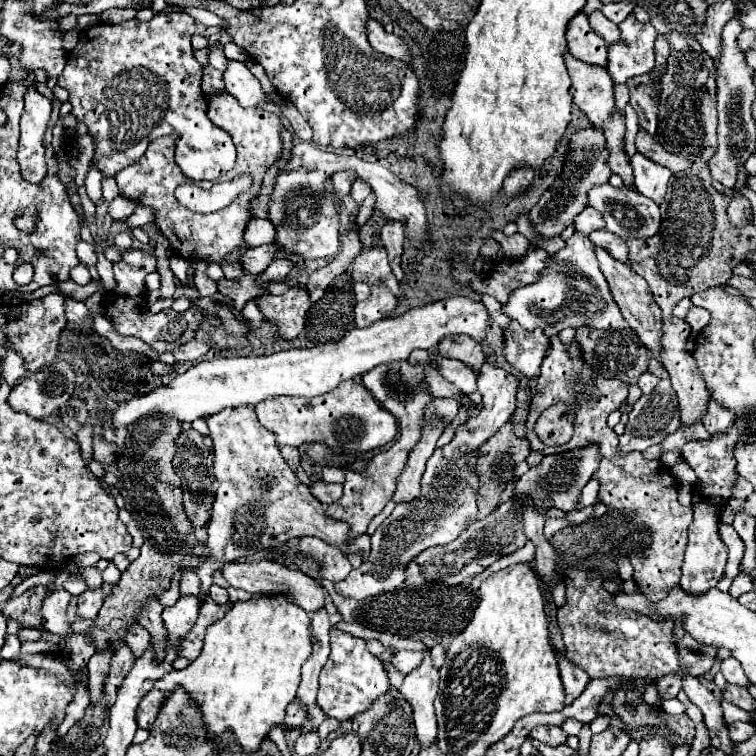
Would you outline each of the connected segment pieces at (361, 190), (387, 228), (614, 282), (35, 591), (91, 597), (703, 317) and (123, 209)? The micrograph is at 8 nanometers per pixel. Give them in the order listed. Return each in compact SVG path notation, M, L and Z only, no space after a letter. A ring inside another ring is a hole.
M355 180L353 182L353 186L351 186L351 196L353 196L353 200L357 202L357 204L361 204L367 196L369 196L369 192L371 192L371 188L367 186L367 182L363 182L363 180Z
M389 220L383 228L381 228L381 240L383 240L383 246L387 250L387 256L389 256L389 264L391 264L391 270L397 278L403 278L403 270L399 266L401 262L401 252L403 252L403 222L397 222L397 220Z
M593 246L595 248L595 256L597 256L597 262L599 262L599 268L603 272L603 276L607 278L607 284L609 284L609 290L611 290L611 296L613 300L619 304L619 310L623 314L623 318L627 320L627 324L639 334L639 338L643 340L643 344L647 346L649 354L659 358L659 306L655 304L655 300L651 298L651 292L647 288L647 282L635 274L627 264L623 262L617 262L609 252L605 252L603 248L599 246Z
M37 586L27 590L23 596L13 596L3 606L3 616L13 618L21 624L21 628L43 628L43 598L47 594L45 586Z
M103 586L99 590L85 590L77 600L77 616L85 620L93 620L103 604L103 600L111 594L111 586Z
M693 306L693 308L687 312L687 316L685 316L685 322L691 326L691 336L695 336L699 330L703 330L703 326L709 322L709 318L711 318L711 316L709 316L707 310Z
M117 196L113 202L109 202L109 216L113 220L127 220L133 212L135 212L137 202L125 198L125 196Z

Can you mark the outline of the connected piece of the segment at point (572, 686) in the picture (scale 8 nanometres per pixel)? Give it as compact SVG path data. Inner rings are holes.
M555 652L555 656L559 664L559 674L565 686L565 704L571 704L571 700L575 700L583 692L583 688L589 684L589 676L559 652Z

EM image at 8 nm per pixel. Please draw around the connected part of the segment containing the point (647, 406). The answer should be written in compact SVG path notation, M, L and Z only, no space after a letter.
M661 380L651 394L641 396L637 400L637 408L635 408L635 412L631 412L627 428L625 428L623 436L619 438L619 452L621 454L629 454L633 450L643 452L649 446L653 446L657 442L663 442L665 436L675 432L679 426L681 426L681 422L679 422L679 408L673 410L673 388L671 388L671 382L669 380Z

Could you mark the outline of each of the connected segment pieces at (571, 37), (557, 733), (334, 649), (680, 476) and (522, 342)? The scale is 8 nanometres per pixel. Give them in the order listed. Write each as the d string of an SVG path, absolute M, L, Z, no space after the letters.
M587 14L575 16L567 28L567 46L571 56L583 60L585 64L607 68L607 44L603 38L595 36L593 28L589 26Z
M535 726L531 730L531 738L537 740L537 742L541 742L541 744L545 744L545 746L553 746L555 748L555 746L565 744L567 734L559 726L551 726L551 728L547 728L547 726Z
M333 626L329 646L331 646L329 660L319 674L317 706L327 716L337 718L341 722L353 720L353 716L369 710L371 704L379 696L389 692L389 678L387 678L387 672L383 668L383 662L367 650L363 638L355 638L355 636L345 634Z
M679 462L671 468L671 474L675 476L677 484L689 484L689 486L695 486L697 484L697 476L695 472L687 466L687 462Z
M509 324L503 330L503 344L507 364L511 364L527 380L539 376L539 366L549 348L549 338L539 328L529 332L519 324Z

